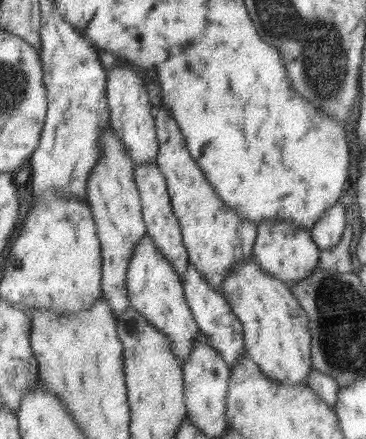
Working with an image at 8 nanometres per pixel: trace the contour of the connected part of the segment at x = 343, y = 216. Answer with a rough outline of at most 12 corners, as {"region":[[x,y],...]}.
{"region":[[341,202],[311,228],[320,251],[341,240],[347,211]]}

